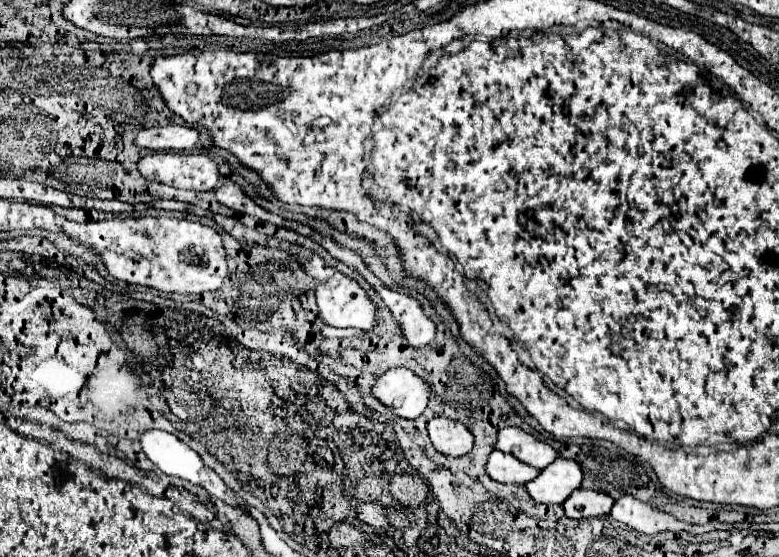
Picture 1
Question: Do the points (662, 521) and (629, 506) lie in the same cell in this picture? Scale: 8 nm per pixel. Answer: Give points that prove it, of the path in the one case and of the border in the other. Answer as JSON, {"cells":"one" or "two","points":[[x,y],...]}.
{"cells":"one","points":[[646,513]]}

